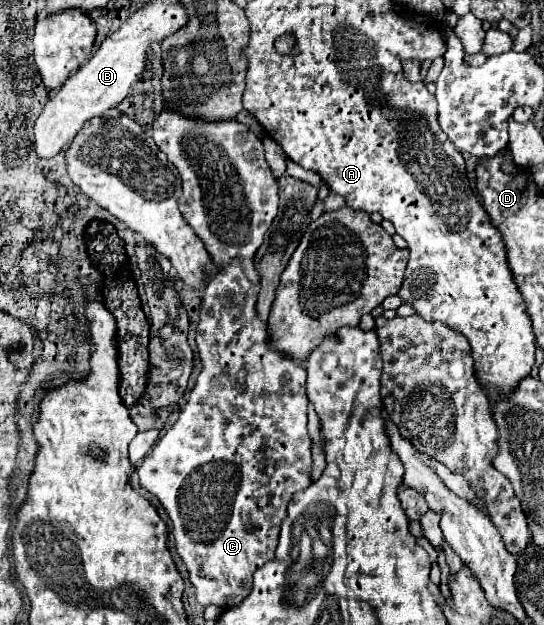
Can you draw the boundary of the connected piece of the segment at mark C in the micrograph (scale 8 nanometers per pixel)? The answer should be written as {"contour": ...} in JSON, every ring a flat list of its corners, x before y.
{"contour":[[163,109,155,121,153,139,179,169,183,183,179,211,205,243,219,273,207,279,201,297,197,349,203,369,187,401,181,405,177,423,155,443,137,469,137,475,141,487,159,499,173,523,175,549,189,571,189,583,195,587,197,601,201,605,215,603,227,609,245,599,255,569,273,557,279,527,287,517,287,503,291,497,311,485,311,437,307,431,305,395,307,373,301,363,265,345,267,323,255,313,261,285,253,267,253,255,261,247,277,215,279,185,263,157,261,139,249,131,247,125,237,121,205,123]]}

